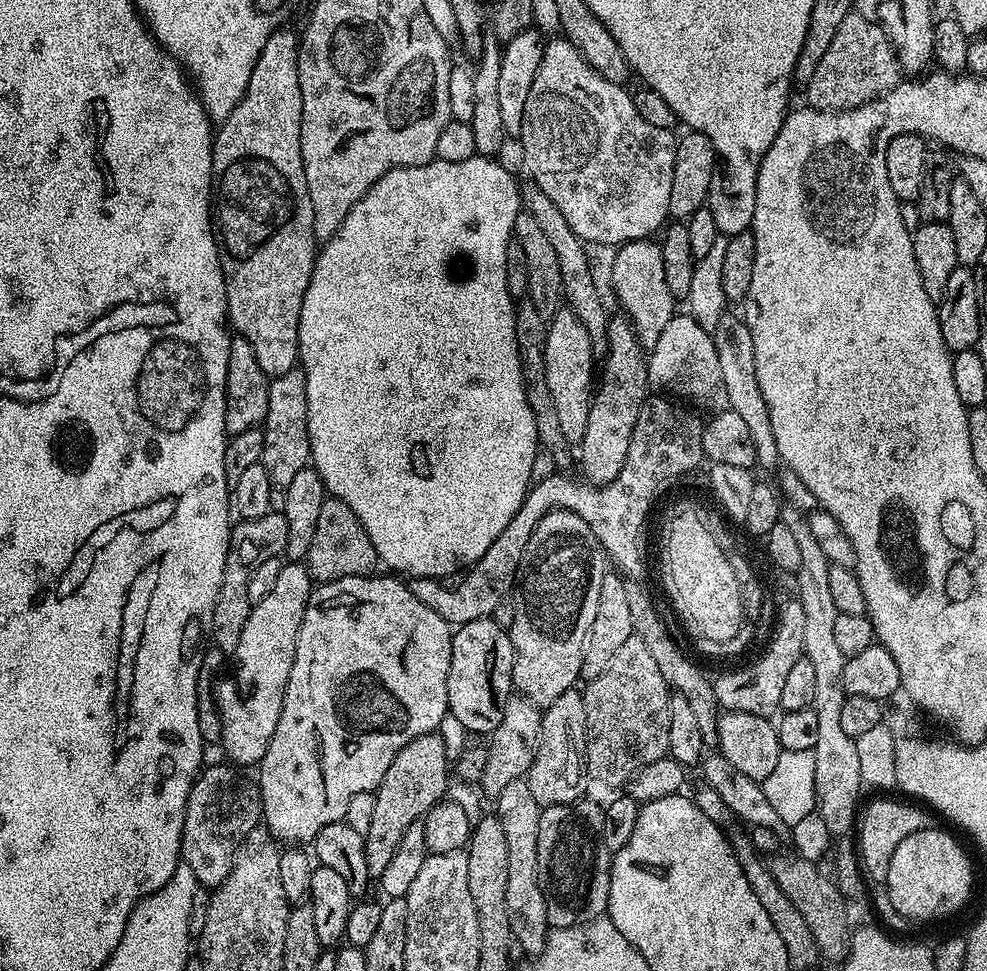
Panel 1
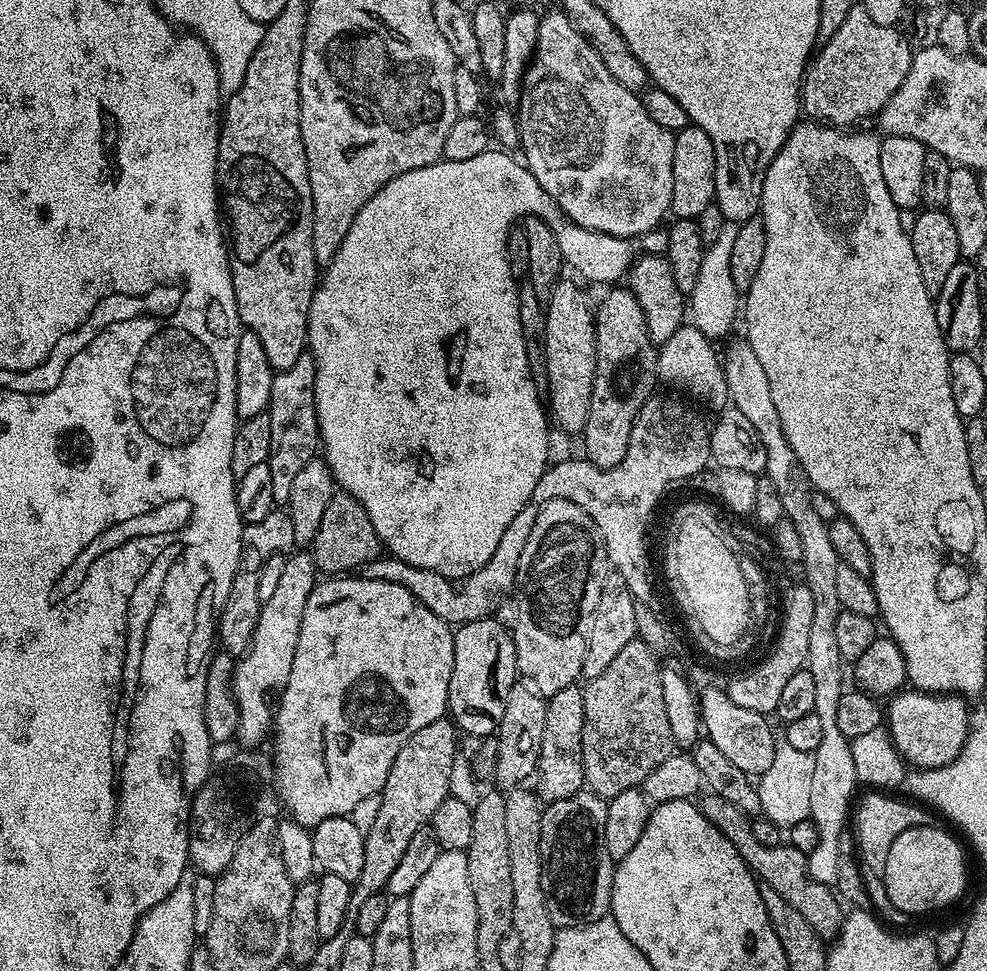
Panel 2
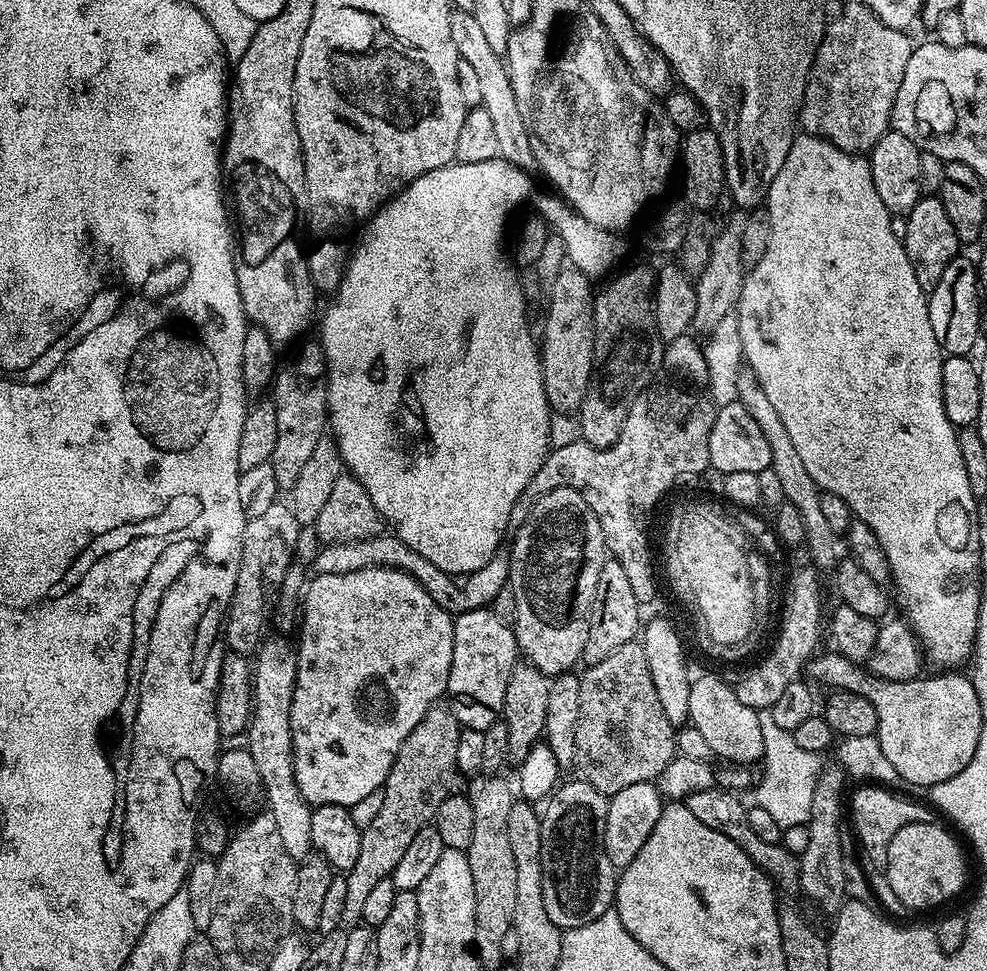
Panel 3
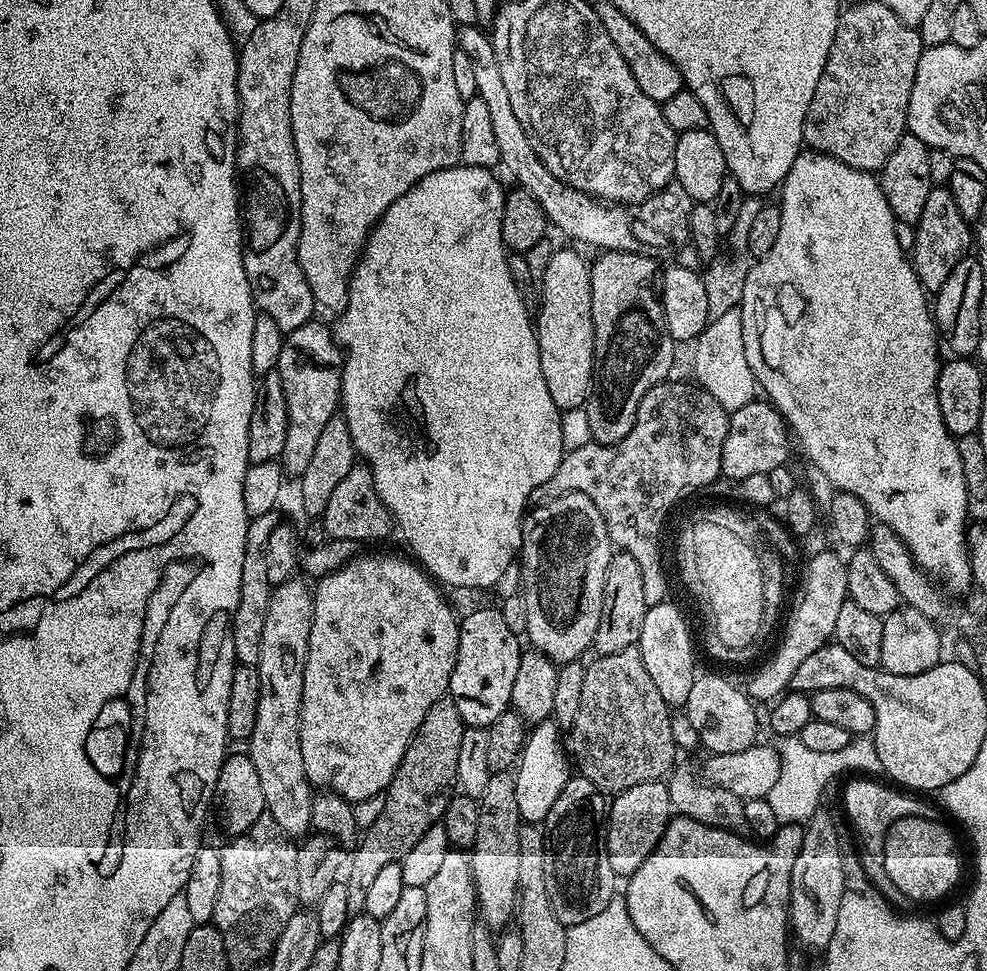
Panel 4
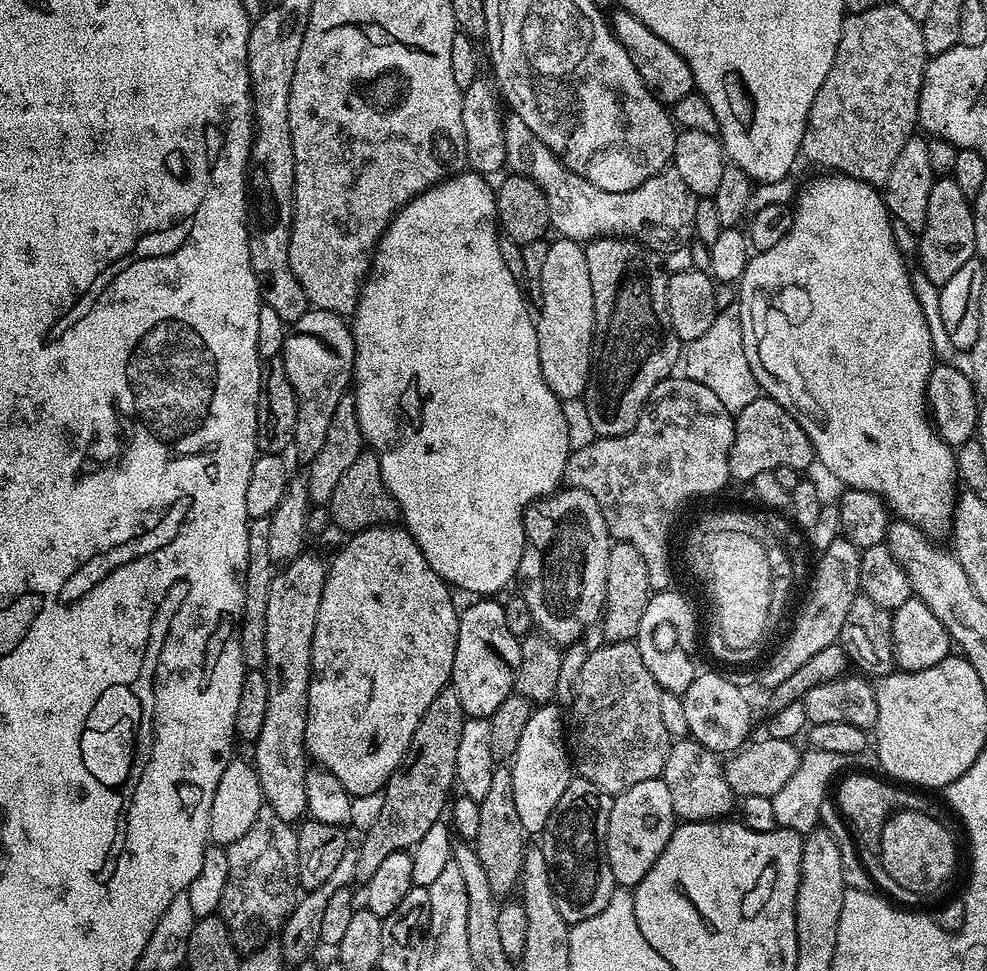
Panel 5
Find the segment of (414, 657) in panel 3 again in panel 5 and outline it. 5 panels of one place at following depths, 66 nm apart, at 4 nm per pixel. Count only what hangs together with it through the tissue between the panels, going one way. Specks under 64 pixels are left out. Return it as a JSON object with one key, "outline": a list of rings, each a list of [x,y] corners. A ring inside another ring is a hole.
{"outline":[[[385,526],[367,528],[361,532],[353,532],[348,540],[336,552],[332,564],[327,565],[322,590],[322,602],[318,606],[318,618],[314,626],[314,642],[312,643],[312,673],[310,674],[310,694],[308,695],[308,713],[306,714],[306,734],[304,746],[308,755],[317,765],[330,769],[346,786],[349,794],[361,796],[374,794],[383,789],[384,783],[394,774],[394,770],[402,762],[406,750],[410,746],[410,738],[414,738],[414,730],[418,730],[418,722],[422,714],[426,714],[426,706],[438,698],[442,689],[449,687],[454,666],[454,650],[458,642],[458,626],[460,618],[458,607],[452,601],[453,589],[437,572],[422,554],[422,550],[414,542],[407,528],[403,526]]]}

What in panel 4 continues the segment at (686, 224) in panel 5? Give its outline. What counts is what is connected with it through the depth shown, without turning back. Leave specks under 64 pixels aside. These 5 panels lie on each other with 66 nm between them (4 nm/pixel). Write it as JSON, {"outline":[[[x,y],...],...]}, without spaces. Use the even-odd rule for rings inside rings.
{"outline":[[[464,26],[457,31],[456,42],[459,51],[464,52],[474,66],[476,95],[480,96],[488,107],[494,125],[494,139],[498,141],[500,164],[508,167],[509,174],[520,183],[517,185],[540,203],[553,229],[565,232],[572,240],[593,244],[596,250],[633,252],[649,256],[657,262],[671,261],[679,257],[676,255],[684,247],[689,247],[693,200],[680,184],[667,184],[655,196],[643,200],[638,210],[627,204],[601,202],[585,192],[571,188],[544,165],[542,158],[538,158],[531,138],[526,134],[522,122],[518,122],[517,116],[514,115],[489,33],[480,26]]]}

